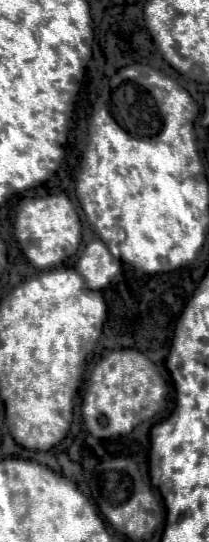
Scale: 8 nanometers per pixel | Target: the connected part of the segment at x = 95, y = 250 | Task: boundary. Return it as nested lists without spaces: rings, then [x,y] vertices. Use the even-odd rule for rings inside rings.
[[[93,239],[87,243],[75,269],[79,275],[83,275],[87,287],[103,289],[121,271],[121,261],[109,253],[107,245],[101,239]]]

